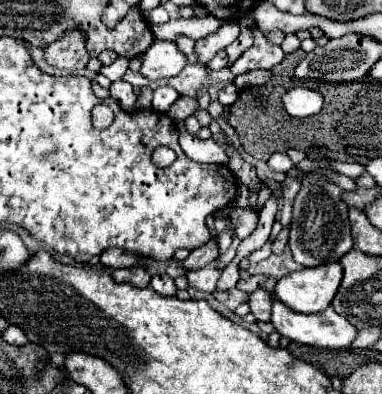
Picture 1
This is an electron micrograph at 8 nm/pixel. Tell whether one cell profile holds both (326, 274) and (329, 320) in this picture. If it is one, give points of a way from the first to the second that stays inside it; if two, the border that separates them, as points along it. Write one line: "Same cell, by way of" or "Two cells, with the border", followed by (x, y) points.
Two cells, with the border (273, 297), (283, 302), (290, 310), (304, 314), (317, 314), (331, 307)

